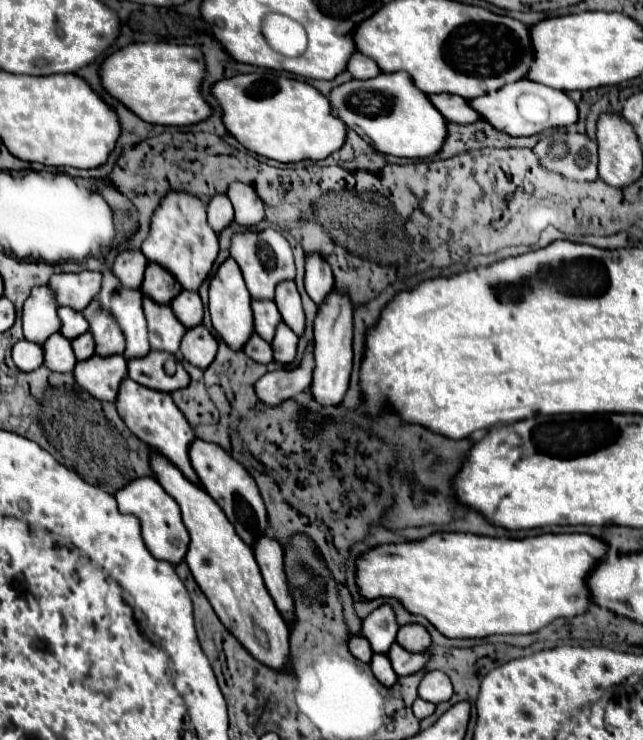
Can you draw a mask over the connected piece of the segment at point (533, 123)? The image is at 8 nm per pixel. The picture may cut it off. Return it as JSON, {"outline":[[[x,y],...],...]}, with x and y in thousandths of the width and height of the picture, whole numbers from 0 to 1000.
{"outline":[[[823,108],[782,116],[767,127],[729,135],[729,141],[736,143],[736,149],[742,149],[742,154],[748,154],[748,162],[760,165],[767,173],[782,176],[792,184],[829,184],[866,170],[885,170],[894,168],[900,157],[894,138],[882,132],[879,124]]]}

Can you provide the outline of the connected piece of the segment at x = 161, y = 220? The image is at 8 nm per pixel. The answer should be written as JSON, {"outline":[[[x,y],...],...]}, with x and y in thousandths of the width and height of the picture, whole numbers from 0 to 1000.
{"outline":[[[263,257],[257,262],[257,273],[250,273],[250,278],[238,286],[232,319],[219,330],[219,341],[229,346],[232,354],[244,354],[260,362],[281,381],[285,389],[309,392],[313,381],[328,368],[341,341],[337,316],[322,303],[319,276],[300,262]]]}

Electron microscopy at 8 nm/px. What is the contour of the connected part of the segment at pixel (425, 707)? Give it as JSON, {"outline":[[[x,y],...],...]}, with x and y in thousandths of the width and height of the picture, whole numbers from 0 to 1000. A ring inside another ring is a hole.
{"outline":[[[649,943],[649,946],[642,949],[642,965],[645,965],[652,973],[670,968],[673,962],[677,962],[677,951],[661,949],[661,946],[655,946],[655,943]]]}

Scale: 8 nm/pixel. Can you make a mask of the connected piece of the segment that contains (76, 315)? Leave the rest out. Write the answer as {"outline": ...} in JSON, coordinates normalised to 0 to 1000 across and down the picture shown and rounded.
{"outline":[[[95,414],[95,416],[92,416],[92,430],[95,430],[95,435],[98,435],[95,451],[98,451],[101,457],[107,457],[107,459],[114,459],[114,457],[120,457],[120,454],[126,454],[129,449],[138,446],[138,438],[135,438],[129,422],[107,419],[104,414]]]}

